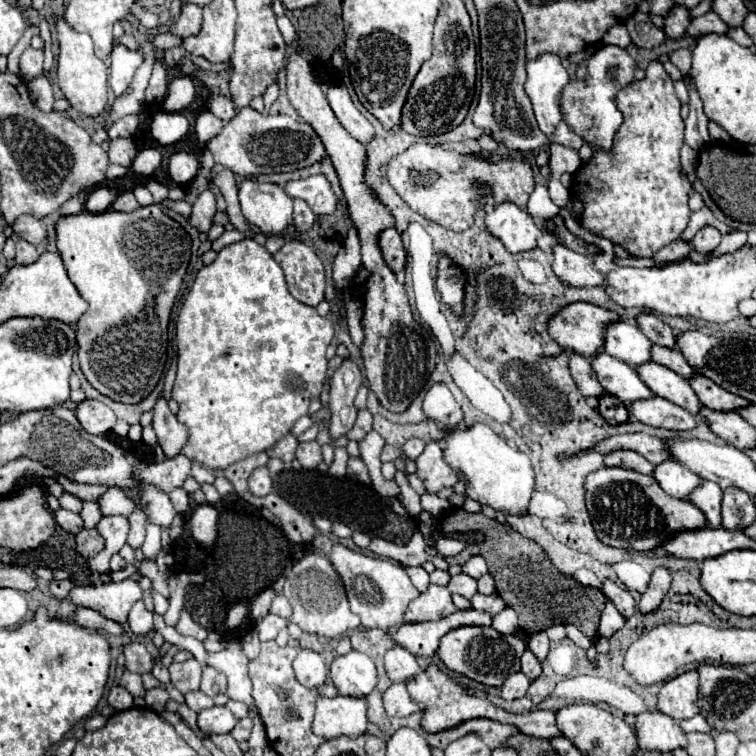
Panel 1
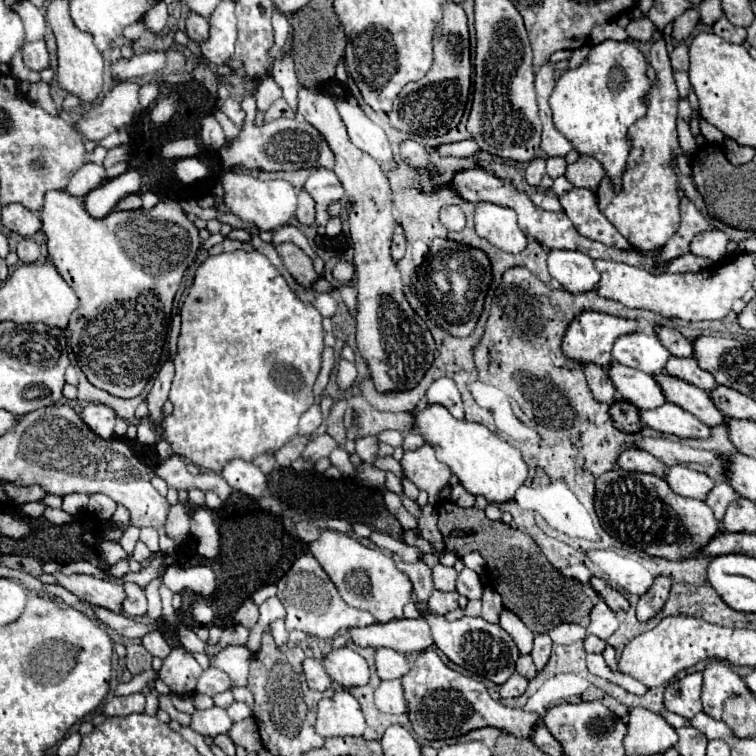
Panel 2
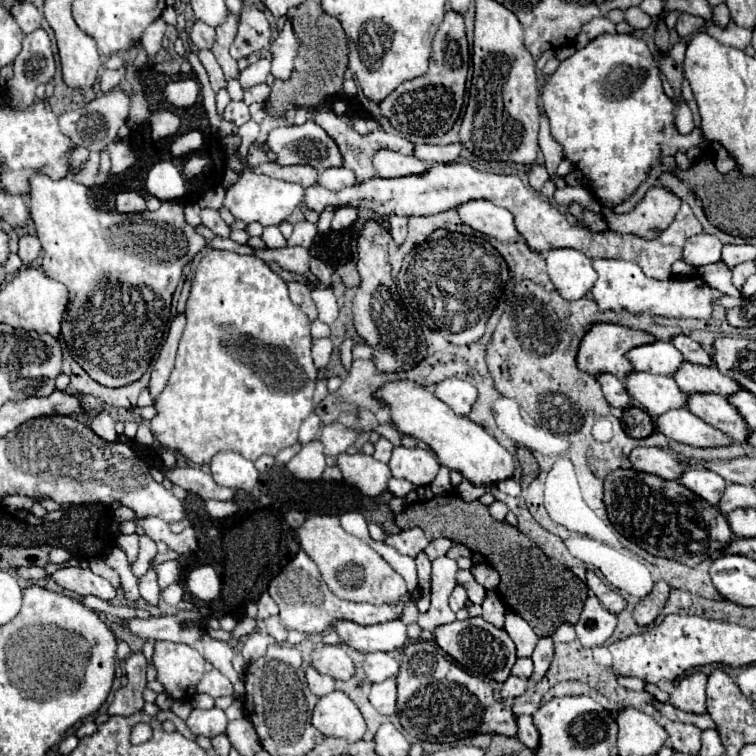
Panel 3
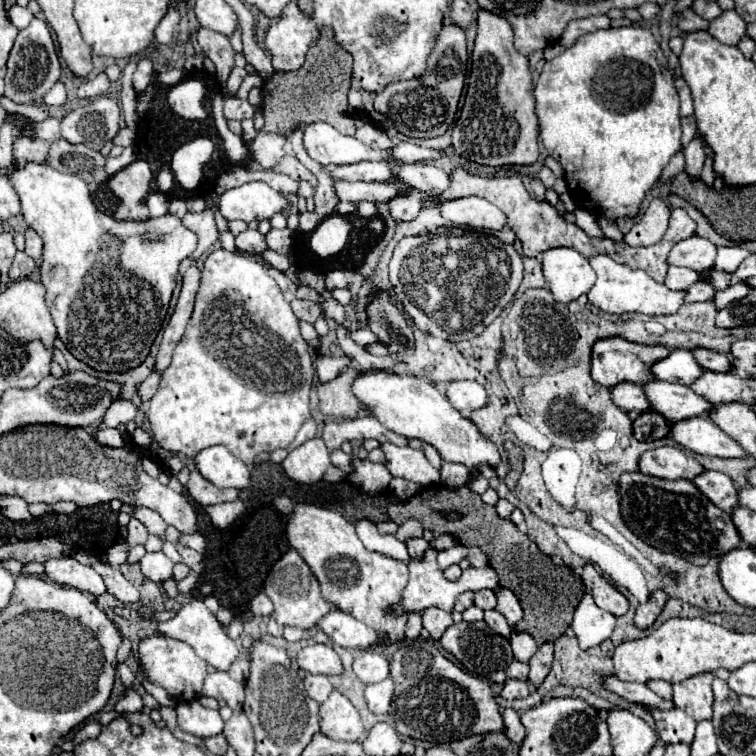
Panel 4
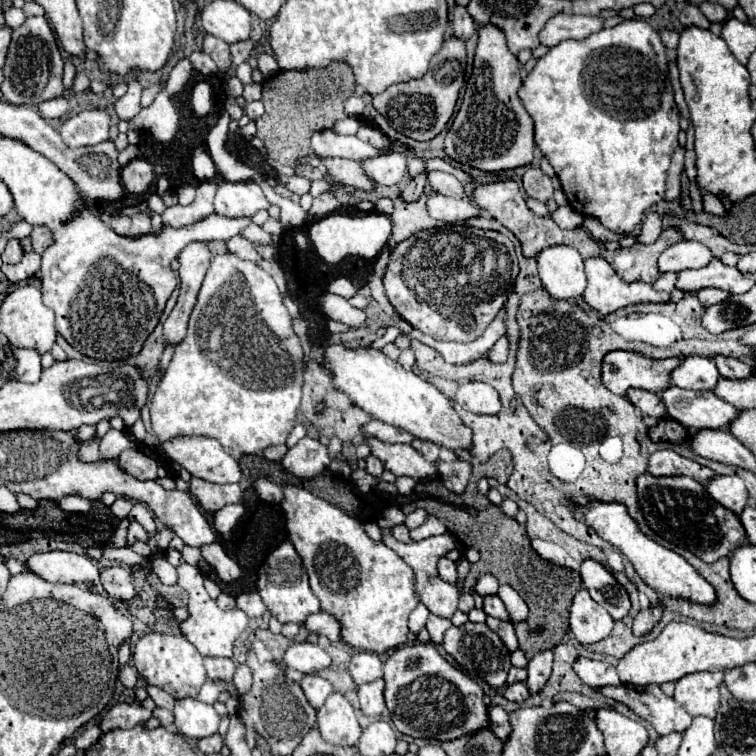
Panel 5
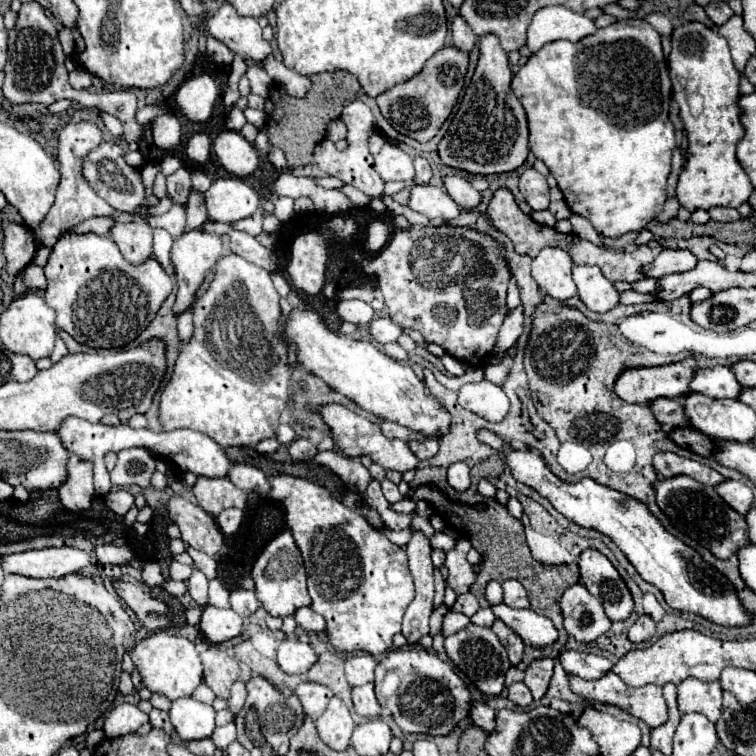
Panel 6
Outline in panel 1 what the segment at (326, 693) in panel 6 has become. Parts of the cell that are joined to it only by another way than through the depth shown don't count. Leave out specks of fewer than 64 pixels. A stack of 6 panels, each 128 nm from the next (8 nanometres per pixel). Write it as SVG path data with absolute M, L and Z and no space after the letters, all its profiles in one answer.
M306 648L300 650L300 654L292 662L292 668L294 668L296 680L306 688L324 684L326 676L328 676L328 664L326 664L324 656L316 650L306 650Z

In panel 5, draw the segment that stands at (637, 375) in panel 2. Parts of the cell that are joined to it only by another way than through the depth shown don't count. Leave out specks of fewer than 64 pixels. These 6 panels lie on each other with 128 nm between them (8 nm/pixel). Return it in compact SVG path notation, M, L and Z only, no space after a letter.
M668 386L660 392L660 398L668 416L694 432L700 428L726 428L740 412L732 404L720 400L714 392Z

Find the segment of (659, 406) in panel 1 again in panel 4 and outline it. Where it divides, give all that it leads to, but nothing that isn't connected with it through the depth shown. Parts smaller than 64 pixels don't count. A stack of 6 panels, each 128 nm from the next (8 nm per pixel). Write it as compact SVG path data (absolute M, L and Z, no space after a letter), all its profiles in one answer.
M706 414L678 420L670 426L670 438L674 438L686 450L720 456L720 458L742 458L744 450L736 440L724 434Z

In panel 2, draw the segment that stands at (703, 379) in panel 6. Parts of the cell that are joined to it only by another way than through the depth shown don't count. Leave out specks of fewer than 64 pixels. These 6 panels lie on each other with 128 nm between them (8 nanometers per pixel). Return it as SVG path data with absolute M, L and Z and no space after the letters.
M642 330L620 336L612 348L612 358L616 362L648 374L662 372L668 356L670 352L658 342L658 338Z

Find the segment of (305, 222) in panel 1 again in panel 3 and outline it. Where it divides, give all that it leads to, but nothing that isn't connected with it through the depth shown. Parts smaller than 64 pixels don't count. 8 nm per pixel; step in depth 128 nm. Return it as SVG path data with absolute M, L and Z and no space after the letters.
M434 164L424 174L400 176L400 178L388 178L388 180L372 178L360 186L342 188L340 192L328 192L326 188L320 188L320 186L310 186L304 192L304 206L308 210L324 212L330 208L336 210L340 206L362 206L380 216L436 214L436 212L466 204L470 200L490 200L496 206L510 210L514 214L514 224L518 232L524 236L526 244L536 252L548 252L552 248L574 248L584 252L588 258L632 260L642 268L646 276L656 280L666 280L668 276L672 276L672 264L682 258L682 248L686 240L702 232L702 226L692 214L690 206L682 202L682 208L678 210L672 224L654 240L646 240L634 234L618 234L612 230L606 230L602 234L592 234L580 226L572 226L562 212L558 212L538 192L532 192L530 188L526 188L518 176L500 176L500 174L480 172L468 164Z

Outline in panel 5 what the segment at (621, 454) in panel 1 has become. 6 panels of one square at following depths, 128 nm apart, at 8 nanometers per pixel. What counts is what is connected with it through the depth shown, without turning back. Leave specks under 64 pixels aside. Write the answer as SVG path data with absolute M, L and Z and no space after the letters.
M658 450L648 460L648 472L652 476L690 476L702 484L706 484L714 472L690 458L676 454L674 450Z

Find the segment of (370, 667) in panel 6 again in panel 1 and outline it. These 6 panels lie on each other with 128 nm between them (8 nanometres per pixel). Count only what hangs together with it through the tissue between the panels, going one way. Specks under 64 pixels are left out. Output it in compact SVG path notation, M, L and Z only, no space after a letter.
M394 646L392 650L386 652L384 666L386 666L386 674L390 676L392 682L412 680L420 672L418 658L402 646Z

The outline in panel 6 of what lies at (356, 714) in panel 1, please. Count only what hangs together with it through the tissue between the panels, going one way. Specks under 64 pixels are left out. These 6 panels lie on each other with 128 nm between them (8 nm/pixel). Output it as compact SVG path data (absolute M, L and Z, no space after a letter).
M334 696L326 712L316 720L316 728L326 746L330 746L332 750L346 750L350 746L356 724L346 704Z

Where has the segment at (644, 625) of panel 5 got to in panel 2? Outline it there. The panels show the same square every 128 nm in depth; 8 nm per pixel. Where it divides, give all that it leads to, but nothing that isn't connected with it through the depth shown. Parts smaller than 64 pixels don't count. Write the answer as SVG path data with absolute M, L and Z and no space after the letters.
M656 576L652 588L640 596L640 600L636 604L636 616L640 622L650 620L654 614L660 612L660 608L666 604L670 584L672 584L672 580L668 576Z

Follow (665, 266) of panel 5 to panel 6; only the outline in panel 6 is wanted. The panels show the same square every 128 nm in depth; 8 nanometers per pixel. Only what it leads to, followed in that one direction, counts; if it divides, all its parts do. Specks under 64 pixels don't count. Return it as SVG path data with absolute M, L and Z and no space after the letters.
M666 248L662 250L654 262L650 262L648 266L644 266L644 274L652 276L652 278L662 278L674 272L686 272L696 268L698 258L690 252L690 250L682 250L682 248Z

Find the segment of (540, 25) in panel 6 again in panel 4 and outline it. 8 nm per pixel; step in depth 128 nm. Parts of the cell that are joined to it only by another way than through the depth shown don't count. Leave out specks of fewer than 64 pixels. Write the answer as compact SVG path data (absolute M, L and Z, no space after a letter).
M590 16L590 18L584 18L584 20L572 20L568 24L568 28L564 30L564 36L560 38L560 44L570 48L570 46L574 46L574 42L580 36L602 30L602 28L610 28L610 18L608 16Z

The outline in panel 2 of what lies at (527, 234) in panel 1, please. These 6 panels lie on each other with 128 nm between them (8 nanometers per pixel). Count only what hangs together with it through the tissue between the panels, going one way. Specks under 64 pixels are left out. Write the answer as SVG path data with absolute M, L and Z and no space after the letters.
M480 202L476 208L476 232L504 252L518 254L526 248L528 238L516 222L516 212L506 206Z

